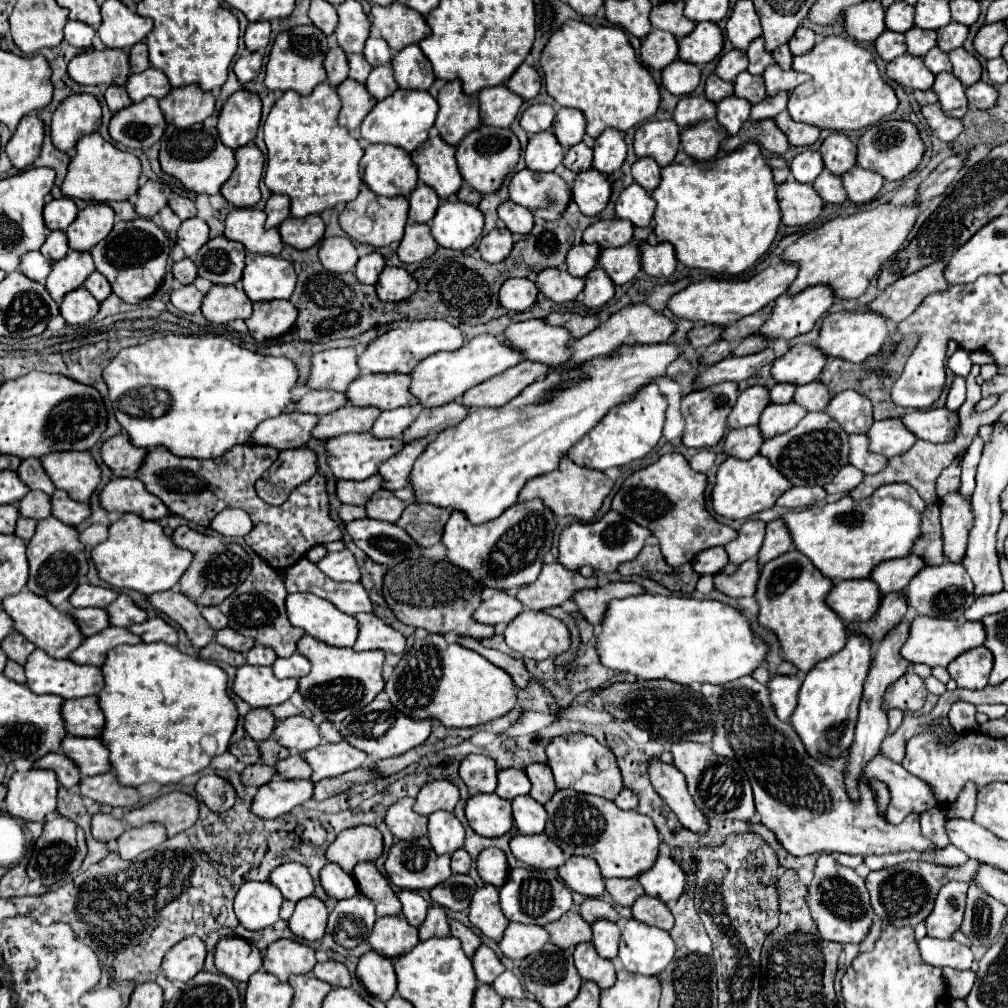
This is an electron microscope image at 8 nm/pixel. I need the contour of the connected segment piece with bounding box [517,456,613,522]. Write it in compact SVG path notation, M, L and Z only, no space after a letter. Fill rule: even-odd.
M563 456L557 470L531 478L523 486L523 490L519 492L519 500L517 502L539 498L539 500L543 500L543 504L547 508L551 508L551 512L555 516L573 516L573 518L577 518L581 522L591 522L591 518L601 508L601 502L611 492L611 488L613 488L613 480L609 480L603 472L577 466L567 456Z

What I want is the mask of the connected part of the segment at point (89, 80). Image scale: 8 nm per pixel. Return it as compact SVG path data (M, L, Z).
M85 50L69 62L69 76L77 84L125 86L129 54L123 50Z

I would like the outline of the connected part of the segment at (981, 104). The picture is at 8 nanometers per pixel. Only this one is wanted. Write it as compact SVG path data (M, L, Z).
M975 82L973 86L967 88L967 98L969 98L969 104L979 108L979 110L989 110L997 104L997 98L999 98L999 92L993 84L987 84L987 82Z

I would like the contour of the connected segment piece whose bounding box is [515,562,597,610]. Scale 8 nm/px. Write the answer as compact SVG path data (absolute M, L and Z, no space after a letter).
M559 562L543 564L541 574L535 582L517 588L515 598L529 610L545 610L563 604L573 592L583 588L595 588L597 580L585 578L579 572L563 568Z

